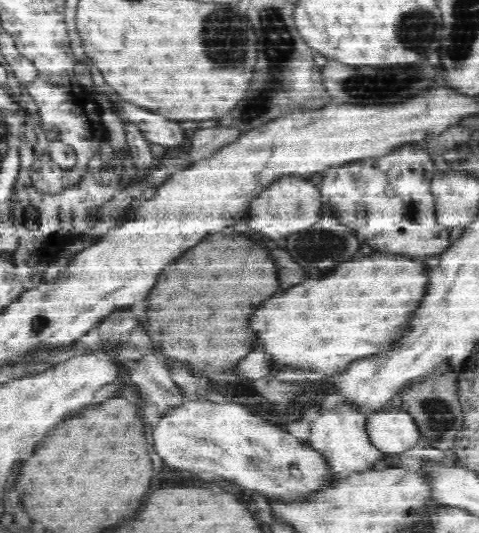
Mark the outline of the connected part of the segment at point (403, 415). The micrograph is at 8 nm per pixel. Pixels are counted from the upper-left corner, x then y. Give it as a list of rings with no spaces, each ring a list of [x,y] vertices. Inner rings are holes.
[[[387,407],[370,415],[366,431],[370,441],[389,456],[416,445],[417,439],[423,436],[418,425],[414,415],[407,410]]]

